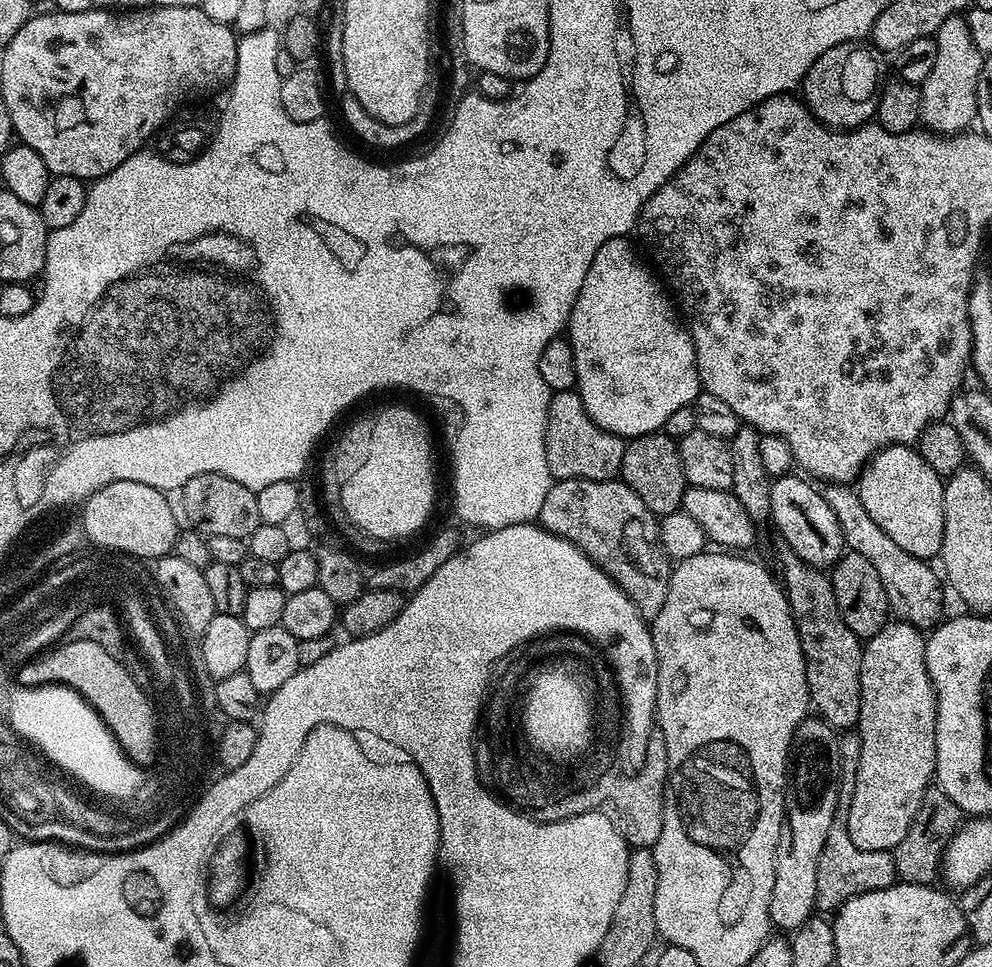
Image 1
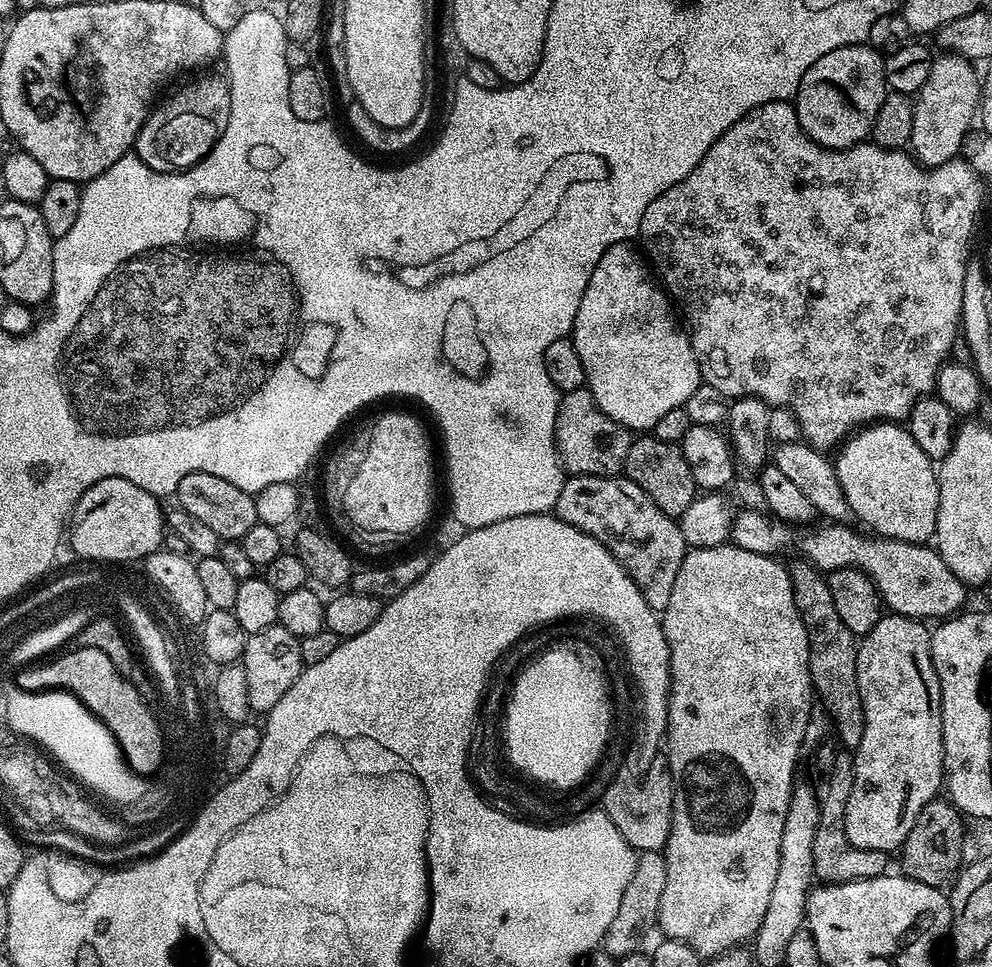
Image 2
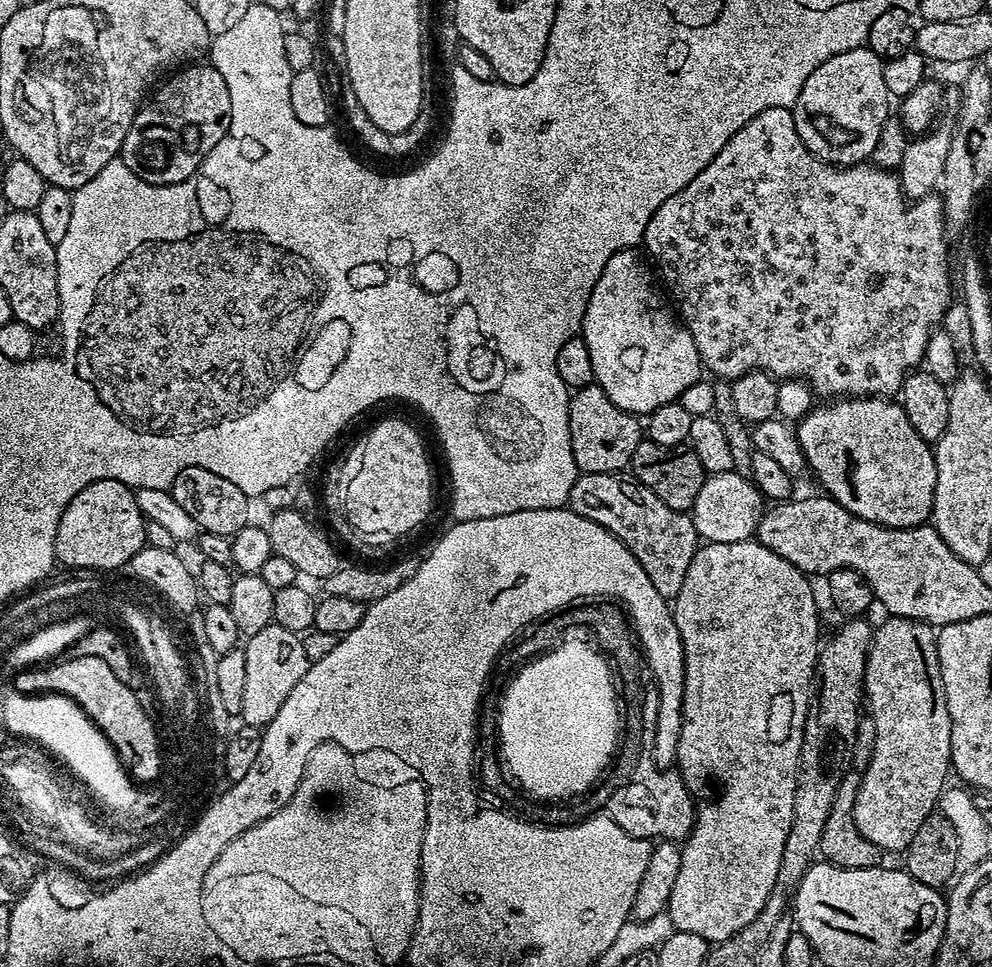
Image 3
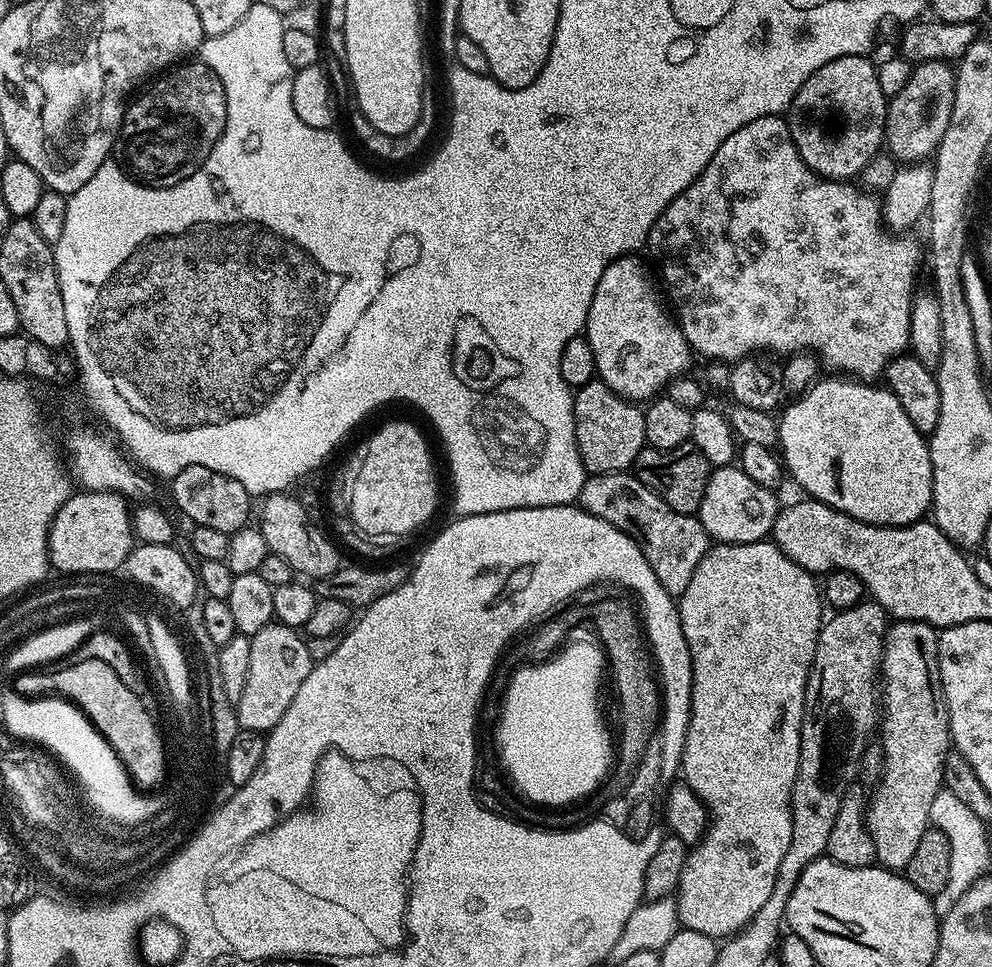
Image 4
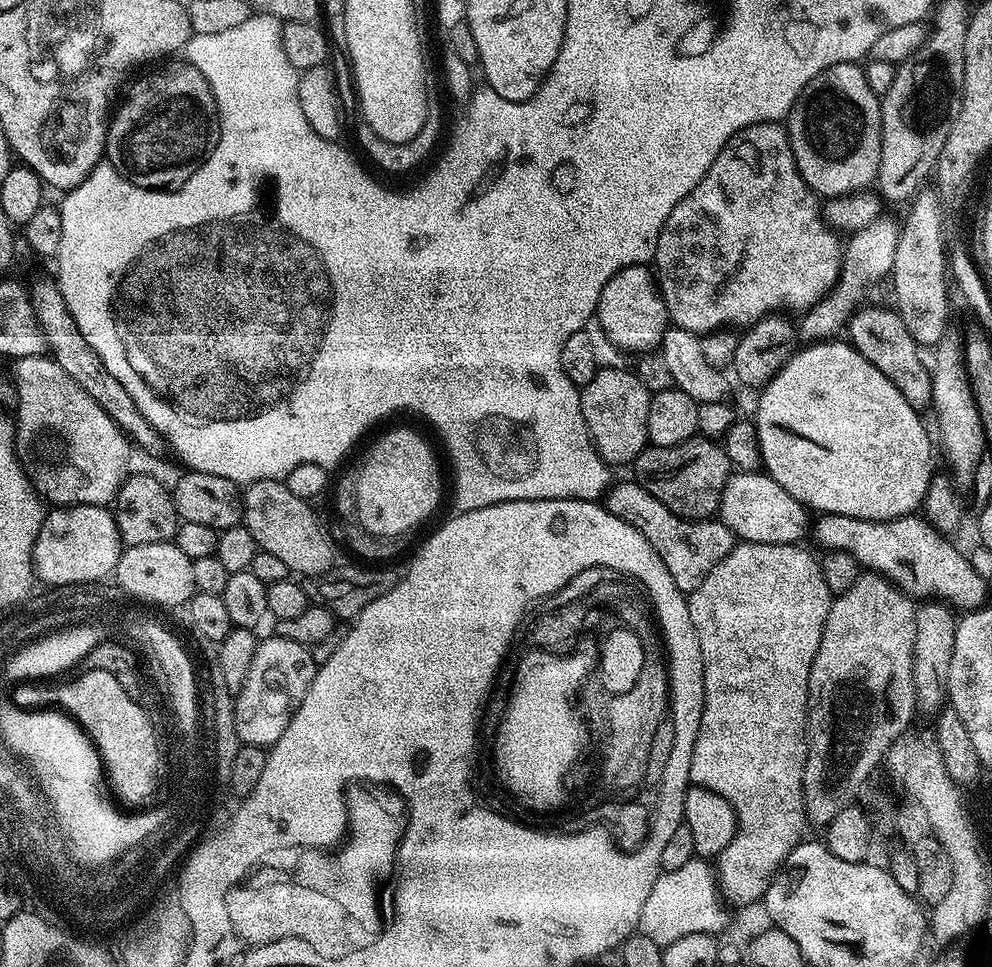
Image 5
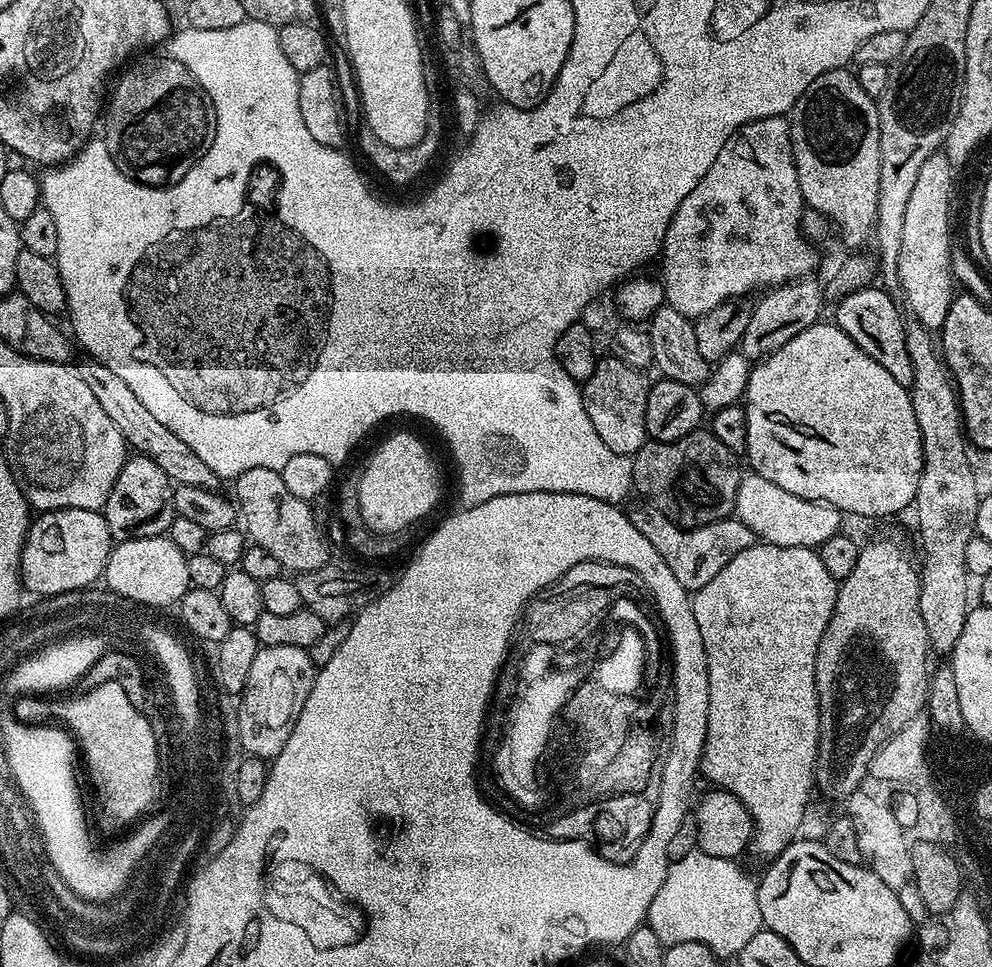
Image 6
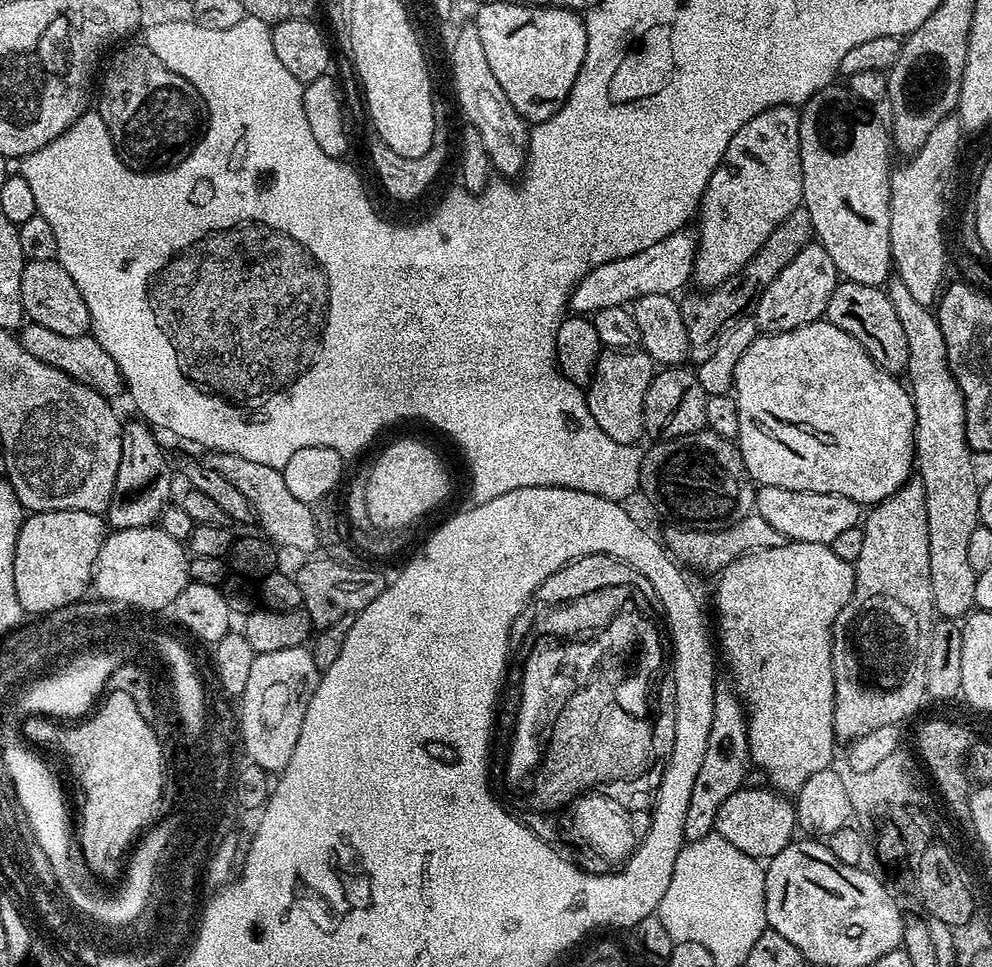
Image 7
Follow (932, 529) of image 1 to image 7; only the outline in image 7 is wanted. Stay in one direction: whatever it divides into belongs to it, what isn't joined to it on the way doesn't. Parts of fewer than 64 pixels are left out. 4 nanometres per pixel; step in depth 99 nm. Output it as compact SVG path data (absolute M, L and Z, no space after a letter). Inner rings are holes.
M827 322L807 324L789 332L773 332L757 335L756 341L742 354L736 367L736 383L734 395L738 406L738 422L740 434L738 447L746 462L746 470L752 475L757 485L782 486L786 490L799 492L829 492L850 498L861 506L879 504L881 500L894 494L910 479L914 472L914 453L916 450L916 415L912 405L909 389L900 384L895 375L879 368L862 350L862 346L850 334L846 334L838 326Z

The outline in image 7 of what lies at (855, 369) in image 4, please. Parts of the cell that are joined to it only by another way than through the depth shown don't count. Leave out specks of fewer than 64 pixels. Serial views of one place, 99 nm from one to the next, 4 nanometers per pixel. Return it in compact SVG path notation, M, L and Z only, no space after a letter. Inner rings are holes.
M779 104L746 122L734 138L730 138L730 146L726 146L726 154L722 162L714 170L710 182L706 186L704 196L700 200L698 221L700 232L696 242L696 265L692 268L695 283L701 289L717 288L726 278L735 272L741 272L758 254L758 250L774 234L774 230L790 215L795 208L801 207L804 199L802 186L802 162L800 161L800 113L791 104Z

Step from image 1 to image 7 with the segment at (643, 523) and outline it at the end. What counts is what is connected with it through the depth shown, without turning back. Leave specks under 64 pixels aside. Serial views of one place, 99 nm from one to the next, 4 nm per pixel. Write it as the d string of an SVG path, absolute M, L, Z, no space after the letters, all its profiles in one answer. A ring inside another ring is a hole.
M758 515L747 516L738 522L731 524L729 528L723 528L717 532L700 532L696 528L687 526L672 526L662 535L662 543L672 554L673 560L689 569L697 568L700 572L713 572L719 574L723 572L730 562L734 562L739 556L746 555L754 550L770 550L774 546L785 544L785 538L766 522L766 518ZM689 564L689 565L688 565Z

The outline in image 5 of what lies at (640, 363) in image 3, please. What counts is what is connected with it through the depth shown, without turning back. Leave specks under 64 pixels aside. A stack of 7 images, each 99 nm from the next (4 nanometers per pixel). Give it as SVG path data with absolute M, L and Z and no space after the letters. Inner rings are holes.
M635 264L616 272L600 295L596 307L595 319L600 320L600 328L604 336L616 348L624 352L644 354L655 349L664 331L670 326L668 311L661 296L658 281L651 271L643 264Z

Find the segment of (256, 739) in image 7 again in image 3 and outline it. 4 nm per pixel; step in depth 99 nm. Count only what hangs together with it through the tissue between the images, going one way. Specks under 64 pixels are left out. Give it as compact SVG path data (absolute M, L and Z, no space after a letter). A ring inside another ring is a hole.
M273 622L266 630L258 630L258 634L247 637L242 651L246 658L246 683L239 719L249 728L263 729L274 714L278 714L290 690L302 682L302 674L306 674L309 665L306 650L302 650L302 639L297 633Z

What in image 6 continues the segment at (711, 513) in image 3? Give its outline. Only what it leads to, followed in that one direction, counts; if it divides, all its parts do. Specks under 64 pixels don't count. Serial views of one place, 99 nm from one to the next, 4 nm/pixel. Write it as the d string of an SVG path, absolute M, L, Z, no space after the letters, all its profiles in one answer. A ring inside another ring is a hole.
M755 474L745 475L741 479L734 516L746 526L750 526L757 541L783 548L816 550L822 542L826 542L826 538L841 531L840 509L832 504L822 504L818 500L798 498L798 494L790 494L790 490L782 490L782 486Z

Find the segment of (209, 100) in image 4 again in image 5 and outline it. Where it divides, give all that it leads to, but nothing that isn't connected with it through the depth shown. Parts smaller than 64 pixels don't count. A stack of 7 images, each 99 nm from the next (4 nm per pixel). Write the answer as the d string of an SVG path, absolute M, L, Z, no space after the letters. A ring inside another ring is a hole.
M167 64L127 89L128 97L119 101L108 126L107 163L140 188L179 188L220 137L220 115L210 82L193 64Z

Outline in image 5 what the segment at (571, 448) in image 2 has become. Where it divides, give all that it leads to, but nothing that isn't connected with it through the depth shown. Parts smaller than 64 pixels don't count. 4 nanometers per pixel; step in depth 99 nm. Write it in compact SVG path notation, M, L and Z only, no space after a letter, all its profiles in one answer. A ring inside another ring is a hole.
M597 367L594 378L580 388L582 418L588 427L588 437L605 464L631 465L648 444L648 419L652 393L637 378L635 371L624 368Z

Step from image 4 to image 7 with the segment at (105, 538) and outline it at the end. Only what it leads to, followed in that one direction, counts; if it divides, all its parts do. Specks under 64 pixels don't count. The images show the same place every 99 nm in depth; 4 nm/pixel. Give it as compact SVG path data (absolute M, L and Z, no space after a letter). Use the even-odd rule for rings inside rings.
M37 512L29 515L20 526L18 542L16 543L16 553L14 554L14 590L18 594L18 602L20 603L21 609L23 609L25 613L36 612L34 614L45 614L58 610L60 607L65 607L67 604L83 601L86 596L84 591L86 591L87 588L89 591L90 585L93 583L96 559L100 553L100 547L104 544L105 535L105 521L94 512Z

